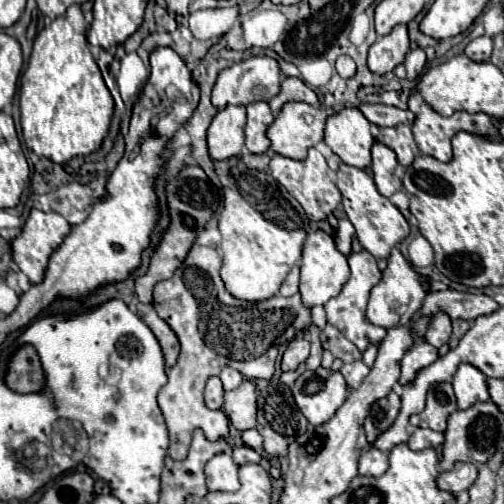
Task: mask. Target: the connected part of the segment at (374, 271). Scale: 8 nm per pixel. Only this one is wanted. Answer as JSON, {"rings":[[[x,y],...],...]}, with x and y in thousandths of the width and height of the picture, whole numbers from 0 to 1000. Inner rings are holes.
{"rings":[[[714,498],[714,502],[698,502],[690,510],[690,522],[694,522],[694,554],[683,562],[679,577],[659,589],[643,613],[647,613],[647,629],[651,629],[651,641],[663,645],[667,653],[675,653],[683,661],[683,669],[690,677],[698,677],[714,696],[726,696],[730,685],[738,681],[754,681],[762,673],[762,661],[766,653],[750,649],[750,645],[738,645],[730,633],[726,633],[726,601],[730,601],[730,585],[734,585],[734,573],[754,558],[754,534],[746,530],[746,514],[730,502],[730,498]]]}

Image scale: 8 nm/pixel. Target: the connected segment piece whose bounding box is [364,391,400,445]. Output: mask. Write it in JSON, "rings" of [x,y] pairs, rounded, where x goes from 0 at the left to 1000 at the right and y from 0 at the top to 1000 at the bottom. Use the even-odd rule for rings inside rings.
{"rings":[[[782,776],[770,788],[746,796],[746,804],[738,804],[734,823],[726,827],[726,839],[722,839],[734,883],[742,883],[750,863],[758,863],[782,839],[782,831],[790,827],[790,815],[794,815],[794,788]]]}

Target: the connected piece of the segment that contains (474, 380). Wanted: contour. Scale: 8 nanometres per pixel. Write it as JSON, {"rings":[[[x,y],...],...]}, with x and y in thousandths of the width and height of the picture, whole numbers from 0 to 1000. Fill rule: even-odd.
{"rings":[[[917,720],[905,732],[905,740],[897,748],[897,768],[901,768],[913,812],[929,812],[933,804],[940,804],[948,796],[972,792],[964,744],[933,720]]]}

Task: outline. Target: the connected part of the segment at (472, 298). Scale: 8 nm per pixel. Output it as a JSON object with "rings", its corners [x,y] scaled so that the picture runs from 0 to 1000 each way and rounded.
{"rings":[[[885,573],[885,577],[857,577],[857,581],[849,581],[849,589],[837,601],[833,621],[881,617],[897,633],[925,633],[925,637],[937,641],[944,629],[972,625],[988,609],[992,605],[976,589],[968,589],[968,585],[917,581],[917,577]]]}

